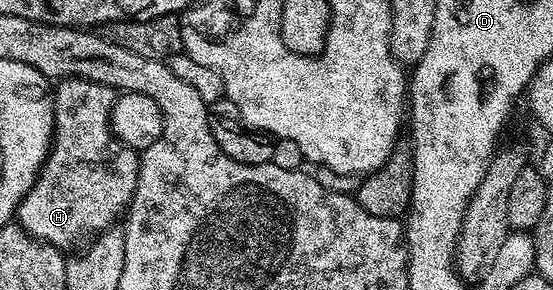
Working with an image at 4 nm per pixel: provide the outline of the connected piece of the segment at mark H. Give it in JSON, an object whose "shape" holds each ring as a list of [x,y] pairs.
{"shape":[[[61,79],[54,84],[53,102],[55,104],[55,132],[51,134],[51,149],[47,153],[47,159],[43,162],[43,167],[39,171],[39,176],[33,181],[33,185],[29,189],[29,193],[25,193],[25,197],[21,201],[17,212],[17,223],[22,230],[26,231],[32,239],[38,239],[40,243],[50,243],[51,246],[58,249],[71,247],[74,243],[82,244],[84,241],[90,240],[92,236],[100,231],[106,231],[108,227],[116,222],[115,219],[124,214],[131,205],[131,198],[135,192],[137,185],[137,177],[139,176],[139,155],[131,147],[125,144],[111,132],[111,110],[117,98],[116,88],[106,83],[94,83],[93,81],[85,81],[84,79]]]}

